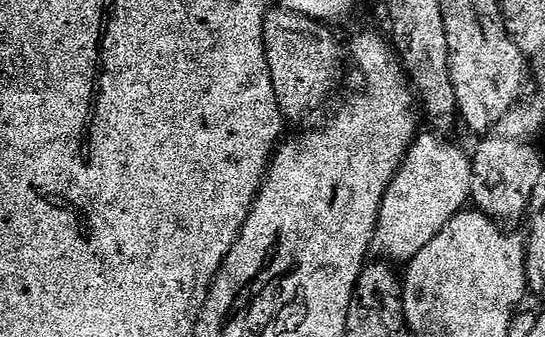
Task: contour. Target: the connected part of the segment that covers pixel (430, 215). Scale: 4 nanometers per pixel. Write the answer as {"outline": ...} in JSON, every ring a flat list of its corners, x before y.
{"outline":[[419,133,408,153,405,156,401,168,393,176,384,192,380,203,379,216,376,222,375,234,370,247,371,253,379,259,393,262,396,260,401,264,407,263,418,255,422,249,434,240,450,222,452,217,463,211,472,193,472,162,471,157,456,146,444,144,437,133]]}

